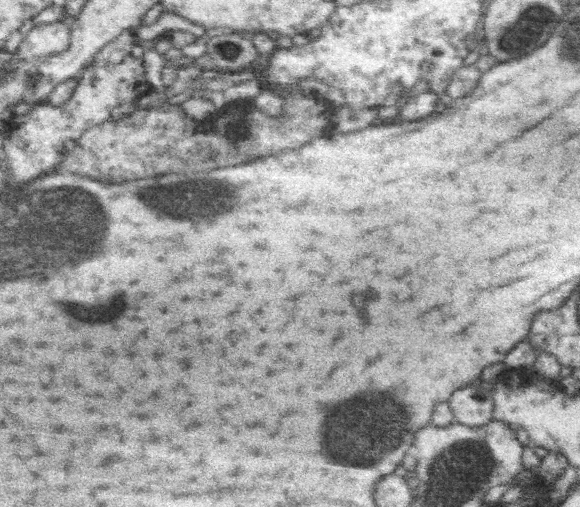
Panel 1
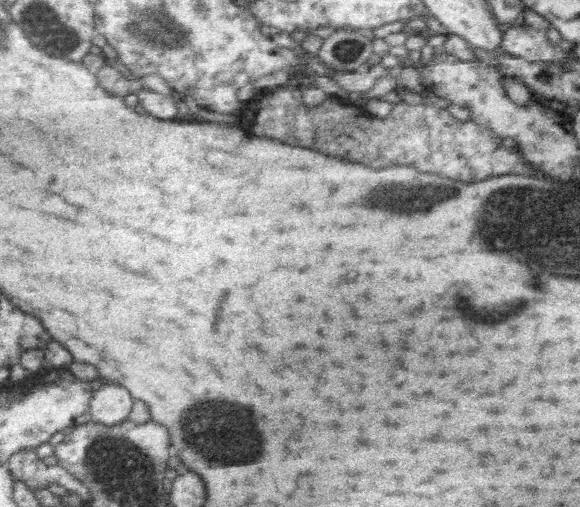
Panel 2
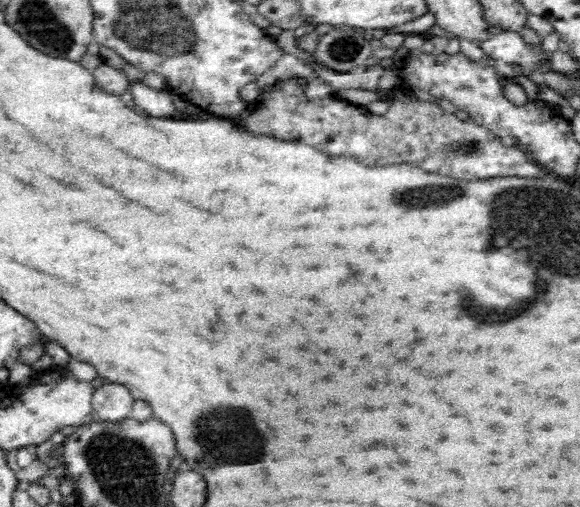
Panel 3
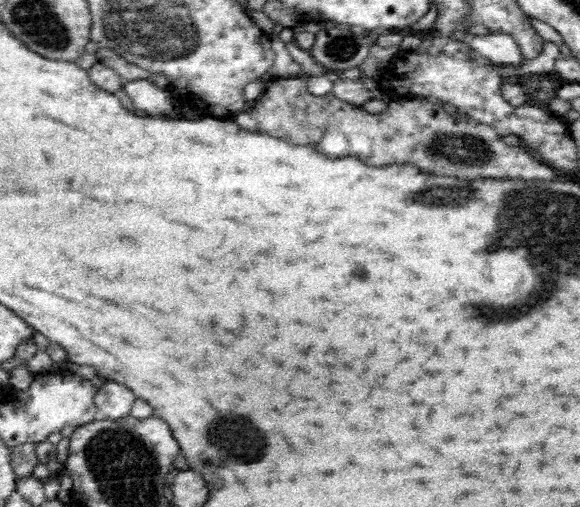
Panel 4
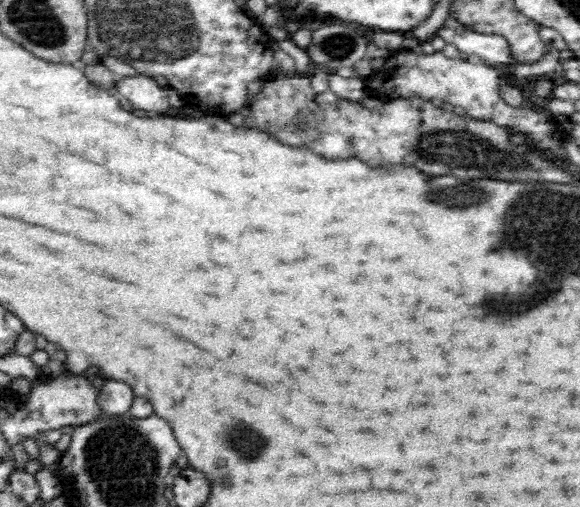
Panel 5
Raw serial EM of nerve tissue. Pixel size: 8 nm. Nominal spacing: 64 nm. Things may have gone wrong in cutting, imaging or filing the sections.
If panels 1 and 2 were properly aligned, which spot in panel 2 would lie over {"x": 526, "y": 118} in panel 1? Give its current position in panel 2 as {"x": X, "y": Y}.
{"x": 53, "y": 118}

